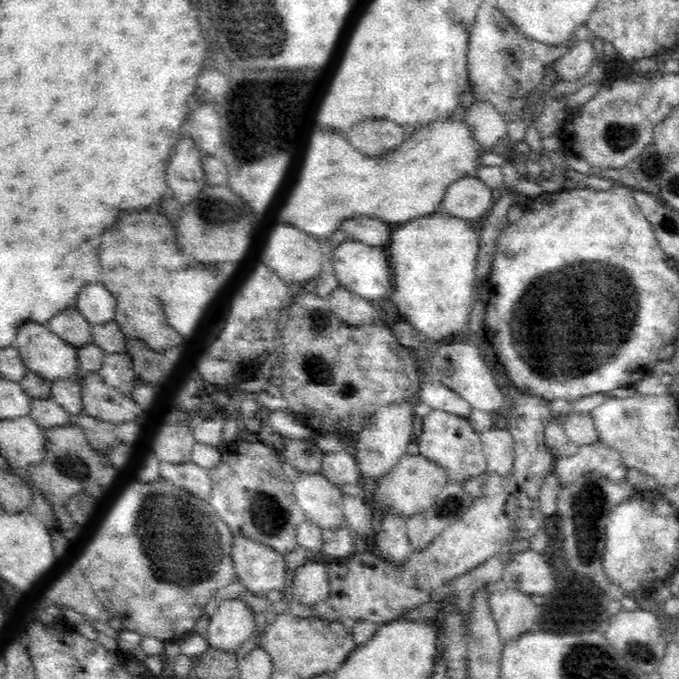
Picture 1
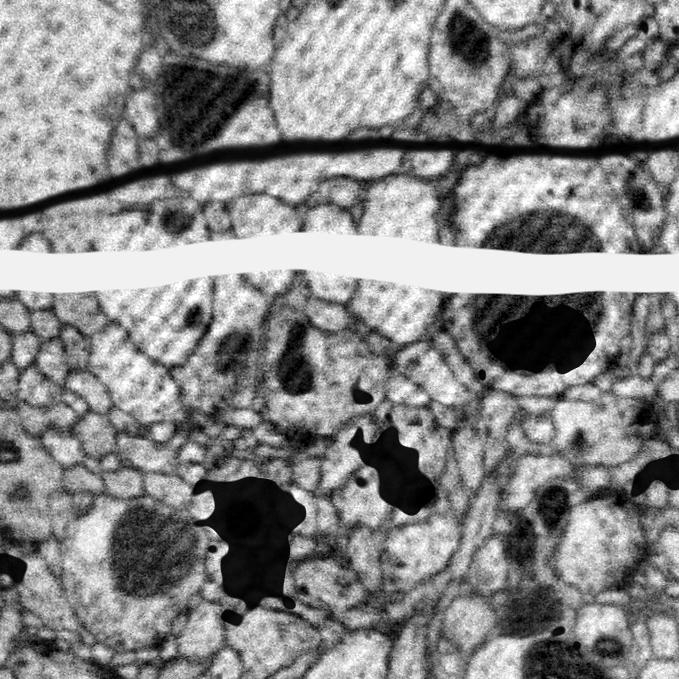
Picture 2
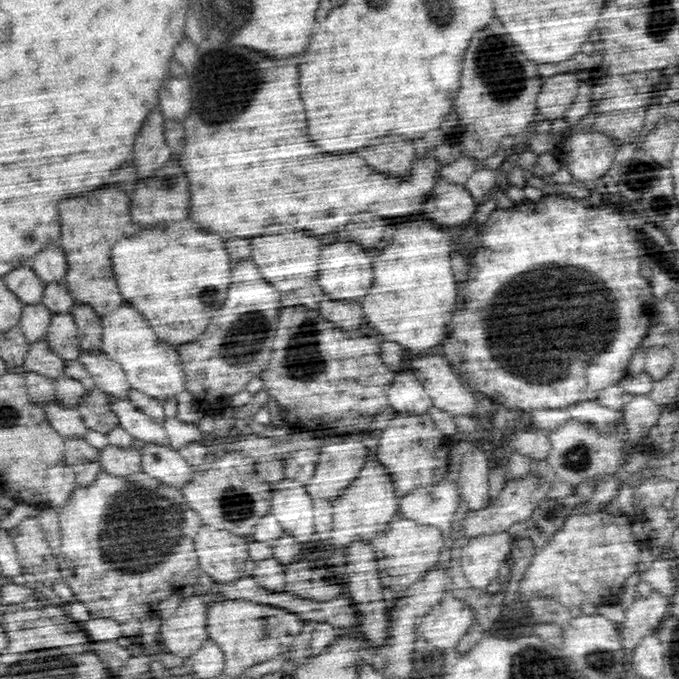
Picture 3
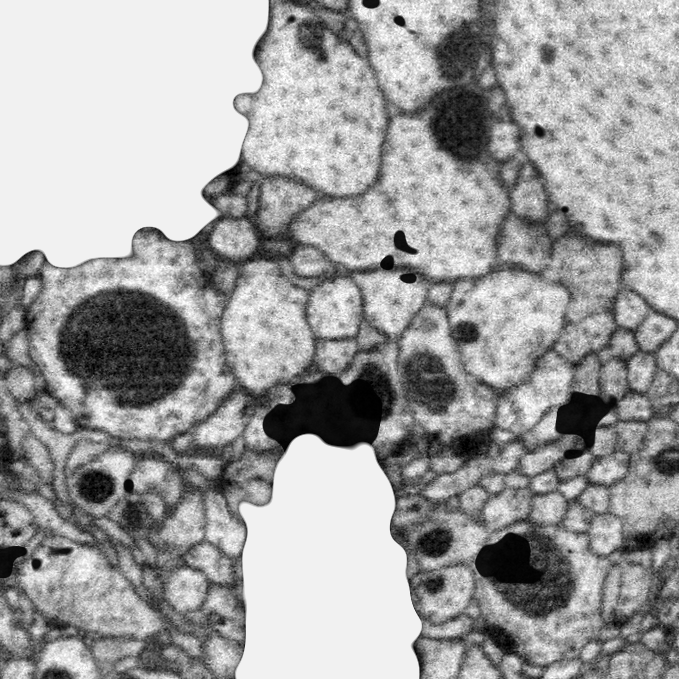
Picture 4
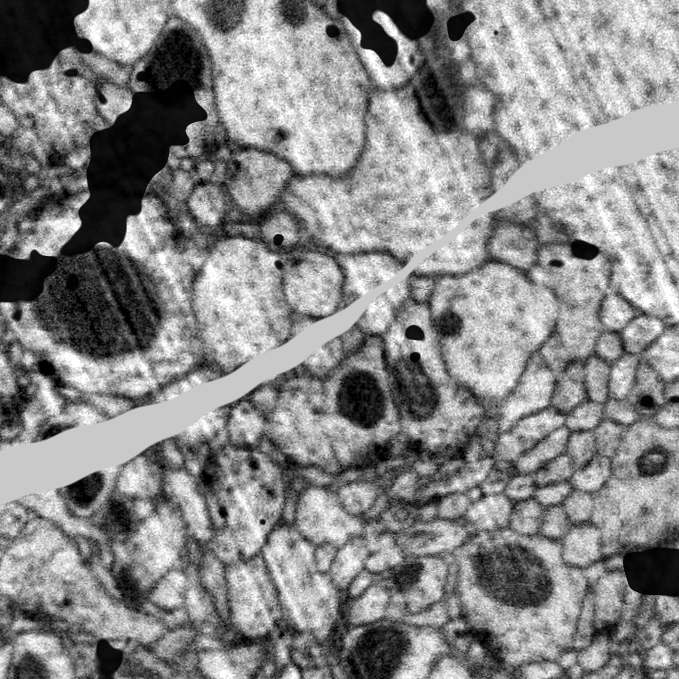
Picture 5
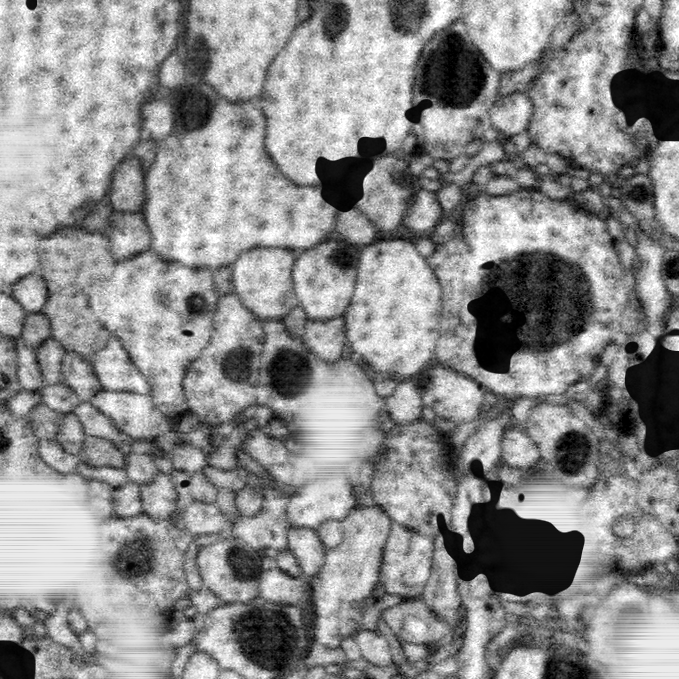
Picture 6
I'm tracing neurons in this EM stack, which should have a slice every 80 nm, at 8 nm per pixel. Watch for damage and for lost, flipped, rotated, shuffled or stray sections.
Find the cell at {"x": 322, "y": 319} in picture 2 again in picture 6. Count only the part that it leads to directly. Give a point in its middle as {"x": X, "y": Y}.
{"x": 325, "y": 342}

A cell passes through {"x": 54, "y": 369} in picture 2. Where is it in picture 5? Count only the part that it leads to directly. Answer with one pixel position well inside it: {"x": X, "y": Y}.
{"x": 597, "y": 370}

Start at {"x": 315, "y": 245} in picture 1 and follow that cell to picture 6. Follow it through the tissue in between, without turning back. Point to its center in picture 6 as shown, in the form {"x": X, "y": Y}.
{"x": 262, "y": 277}

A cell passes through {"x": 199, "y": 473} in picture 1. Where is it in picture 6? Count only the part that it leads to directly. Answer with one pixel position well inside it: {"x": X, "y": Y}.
{"x": 159, "y": 499}

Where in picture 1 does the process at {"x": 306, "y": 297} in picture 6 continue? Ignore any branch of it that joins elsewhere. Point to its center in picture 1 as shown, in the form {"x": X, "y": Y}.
{"x": 359, "y": 269}

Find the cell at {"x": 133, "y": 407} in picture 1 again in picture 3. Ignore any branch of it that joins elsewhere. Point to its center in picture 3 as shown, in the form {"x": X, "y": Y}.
{"x": 39, "y": 359}

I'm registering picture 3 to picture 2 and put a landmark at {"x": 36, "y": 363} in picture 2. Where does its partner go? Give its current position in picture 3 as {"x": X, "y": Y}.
{"x": 50, "y": 334}

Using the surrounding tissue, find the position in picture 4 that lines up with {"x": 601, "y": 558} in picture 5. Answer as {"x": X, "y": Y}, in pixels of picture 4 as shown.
{"x": 622, "y": 550}

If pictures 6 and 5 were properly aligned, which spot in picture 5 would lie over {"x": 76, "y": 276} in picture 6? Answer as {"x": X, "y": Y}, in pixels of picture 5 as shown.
{"x": 574, "y": 295}

